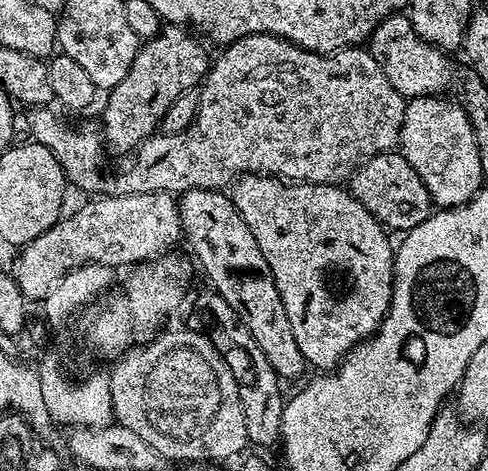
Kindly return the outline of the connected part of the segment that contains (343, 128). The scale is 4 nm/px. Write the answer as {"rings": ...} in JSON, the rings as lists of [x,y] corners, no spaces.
{"rings":[[[254,33],[248,37],[237,39],[231,45],[222,50],[219,58],[210,62],[205,80],[202,82],[199,94],[199,110],[195,121],[185,131],[180,133],[163,133],[152,135],[130,154],[128,165],[123,165],[114,173],[107,166],[108,150],[105,148],[105,141],[98,132],[91,129],[78,129],[70,125],[63,117],[58,117],[51,107],[35,107],[30,110],[27,117],[27,125],[31,128],[30,136],[38,144],[44,144],[57,157],[57,162],[63,168],[66,180],[72,186],[84,189],[87,195],[114,195],[116,193],[170,193],[181,195],[190,189],[218,189],[230,186],[232,182],[243,176],[244,173],[262,173],[269,177],[277,177],[285,181],[293,181],[305,185],[333,185],[343,183],[350,178],[356,165],[364,162],[369,157],[375,157],[378,153],[390,153],[399,144],[401,127],[405,119],[407,101],[385,79],[385,71],[373,59],[373,55],[363,47],[352,47],[350,49],[338,49],[335,53],[314,53],[308,49],[297,47],[280,37],[274,37],[271,33]]]}

